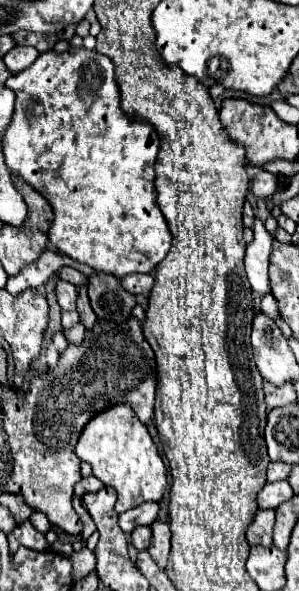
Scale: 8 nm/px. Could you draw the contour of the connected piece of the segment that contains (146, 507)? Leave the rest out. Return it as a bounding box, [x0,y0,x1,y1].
[118,502,158,534]

